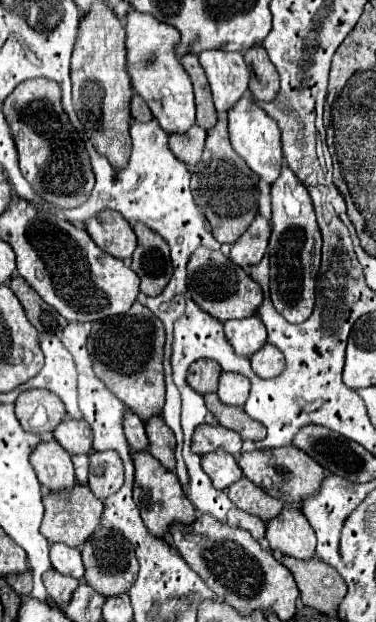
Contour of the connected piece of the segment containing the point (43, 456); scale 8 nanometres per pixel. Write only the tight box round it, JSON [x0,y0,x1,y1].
[30,440,76,490]

